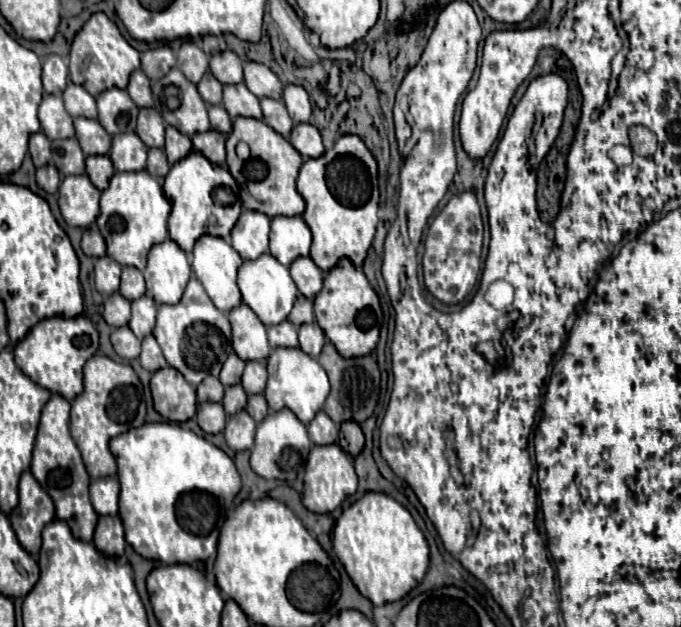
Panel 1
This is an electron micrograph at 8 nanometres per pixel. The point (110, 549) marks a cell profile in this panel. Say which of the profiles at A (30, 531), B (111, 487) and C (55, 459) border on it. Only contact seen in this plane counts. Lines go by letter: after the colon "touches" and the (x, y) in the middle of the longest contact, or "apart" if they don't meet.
A: apart
B: touches (109, 514)
C: touches (95, 528)

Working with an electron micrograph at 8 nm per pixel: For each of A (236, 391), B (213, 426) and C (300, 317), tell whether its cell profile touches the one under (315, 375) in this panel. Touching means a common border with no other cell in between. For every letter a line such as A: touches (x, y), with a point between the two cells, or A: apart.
A: apart
B: apart
C: apart

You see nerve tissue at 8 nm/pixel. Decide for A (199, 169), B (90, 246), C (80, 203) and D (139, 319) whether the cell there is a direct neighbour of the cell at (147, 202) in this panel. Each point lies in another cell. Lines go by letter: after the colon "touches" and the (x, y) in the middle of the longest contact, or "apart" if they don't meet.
A: touches (170, 208)
B: touches (102, 237)
C: touches (99, 207)
D: apart

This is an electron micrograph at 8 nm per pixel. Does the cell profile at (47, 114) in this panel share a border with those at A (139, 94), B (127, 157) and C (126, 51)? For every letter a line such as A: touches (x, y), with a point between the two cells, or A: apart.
A: apart
B: apart
C: apart

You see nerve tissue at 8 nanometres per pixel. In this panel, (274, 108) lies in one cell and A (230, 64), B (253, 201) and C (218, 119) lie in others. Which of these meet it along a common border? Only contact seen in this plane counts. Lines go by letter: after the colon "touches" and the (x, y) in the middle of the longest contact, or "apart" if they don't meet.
A: apart
B: touches (275, 130)
C: apart

